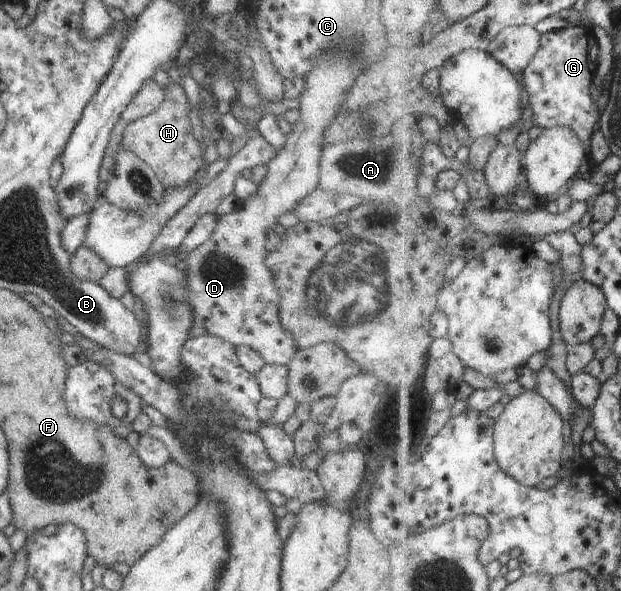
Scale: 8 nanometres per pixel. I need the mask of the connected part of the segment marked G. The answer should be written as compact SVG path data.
M579 23L562 31L545 33L538 55L523 72L528 115L542 129L557 125L572 128L589 144L602 117L597 101L591 96L599 67L599 40L592 28Z

